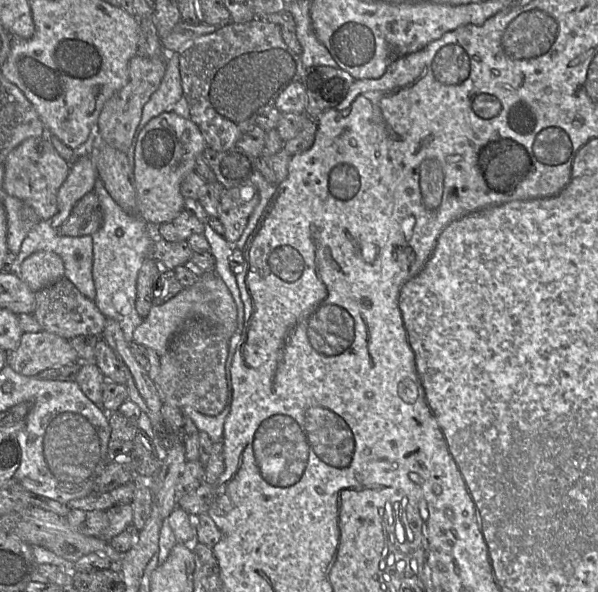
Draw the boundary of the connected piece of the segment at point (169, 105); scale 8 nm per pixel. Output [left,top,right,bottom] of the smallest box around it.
[126,54,183,174]

